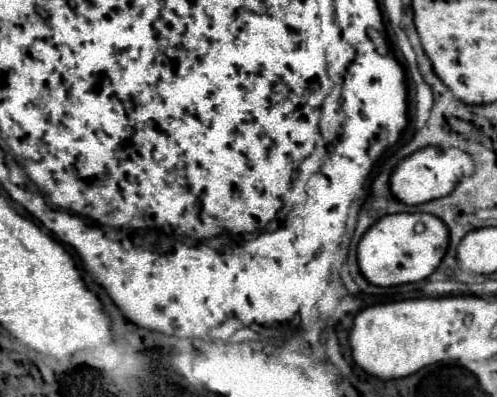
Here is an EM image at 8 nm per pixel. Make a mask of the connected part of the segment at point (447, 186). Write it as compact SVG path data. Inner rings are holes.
M427 146L427 148L421 148L417 152L413 152L411 156L403 158L397 164L397 168L391 174L389 188L391 188L391 194L399 202L403 202L407 206L417 206L417 204L437 200L437 198L443 198L443 196L451 194L451 190L455 188L459 178L473 174L473 170L475 170L475 162L469 154L465 154L457 148Z

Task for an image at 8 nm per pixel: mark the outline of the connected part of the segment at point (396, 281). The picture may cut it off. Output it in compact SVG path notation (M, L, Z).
M387 214L377 220L361 238L357 264L365 280L373 286L399 286L425 280L439 266L447 252L449 230L433 214Z

